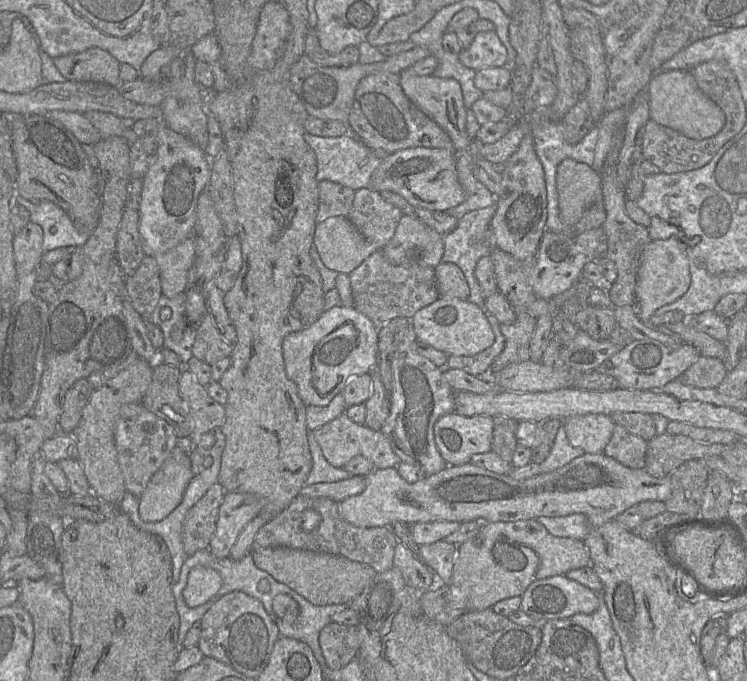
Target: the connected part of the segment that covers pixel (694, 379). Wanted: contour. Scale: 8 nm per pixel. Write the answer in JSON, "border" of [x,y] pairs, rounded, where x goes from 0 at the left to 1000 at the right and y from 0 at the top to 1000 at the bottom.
{"border":[[[936,521],[908,558],[920,567],[940,571],[960,571],[973,549],[968,529]]]}

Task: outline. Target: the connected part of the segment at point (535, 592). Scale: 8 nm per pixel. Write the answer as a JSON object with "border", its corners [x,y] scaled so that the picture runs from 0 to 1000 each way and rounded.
{"border":[[[747,844],[714,855],[697,878],[696,896],[724,916],[734,910],[763,909],[775,900],[794,900],[802,890],[803,872],[760,850],[756,844]]]}

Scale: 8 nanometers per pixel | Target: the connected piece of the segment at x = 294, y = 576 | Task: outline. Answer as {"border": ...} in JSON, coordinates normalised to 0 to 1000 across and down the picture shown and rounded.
{"border":[[[384,803],[337,806],[341,830],[369,853],[384,859],[416,887],[467,888],[499,852],[505,840],[494,830],[462,818]]]}

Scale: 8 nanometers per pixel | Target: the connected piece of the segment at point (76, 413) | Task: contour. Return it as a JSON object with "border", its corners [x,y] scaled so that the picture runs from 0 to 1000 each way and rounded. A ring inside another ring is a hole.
{"border":[[[116,555],[103,558],[87,577],[78,617],[78,631],[96,637],[104,626],[111,599],[116,595],[124,571]]]}

